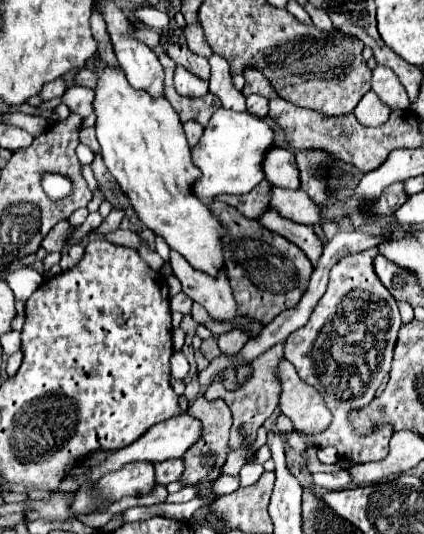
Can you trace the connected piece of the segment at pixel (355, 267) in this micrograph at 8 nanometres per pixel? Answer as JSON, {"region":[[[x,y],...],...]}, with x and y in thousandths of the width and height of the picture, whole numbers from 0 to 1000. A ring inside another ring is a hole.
{"region":[[[861,466],[804,481],[781,504],[771,549],[748,567],[729,605],[691,620],[672,639],[672,672],[696,684],[719,717],[762,740],[785,773],[785,788],[762,811],[667,815],[700,848],[719,845],[724,830],[738,830],[743,837],[785,833],[804,860],[833,867],[889,863],[917,848],[917,822],[927,818],[927,800],[917,800],[917,792],[880,800],[866,815],[837,811],[833,792],[823,792],[823,770],[851,766],[880,751],[894,721],[917,706],[936,620],[950,609],[936,564],[880,511],[880,481],[889,474],[889,466]]]}

